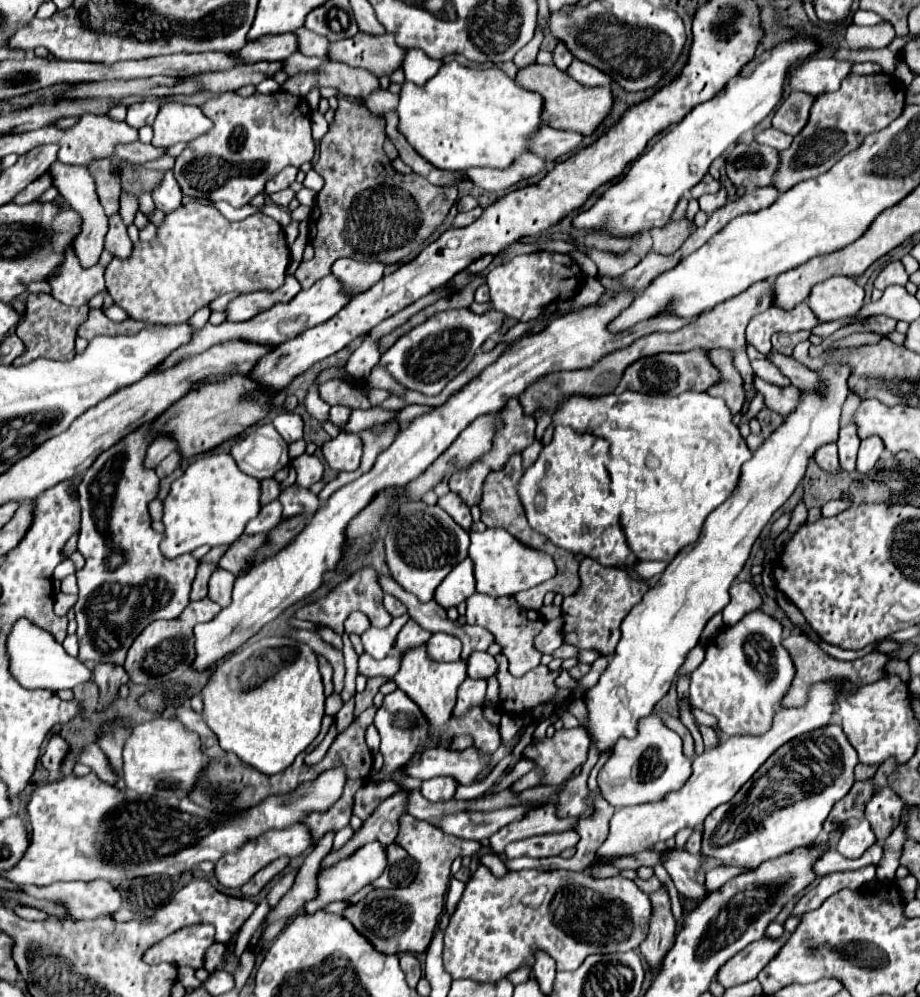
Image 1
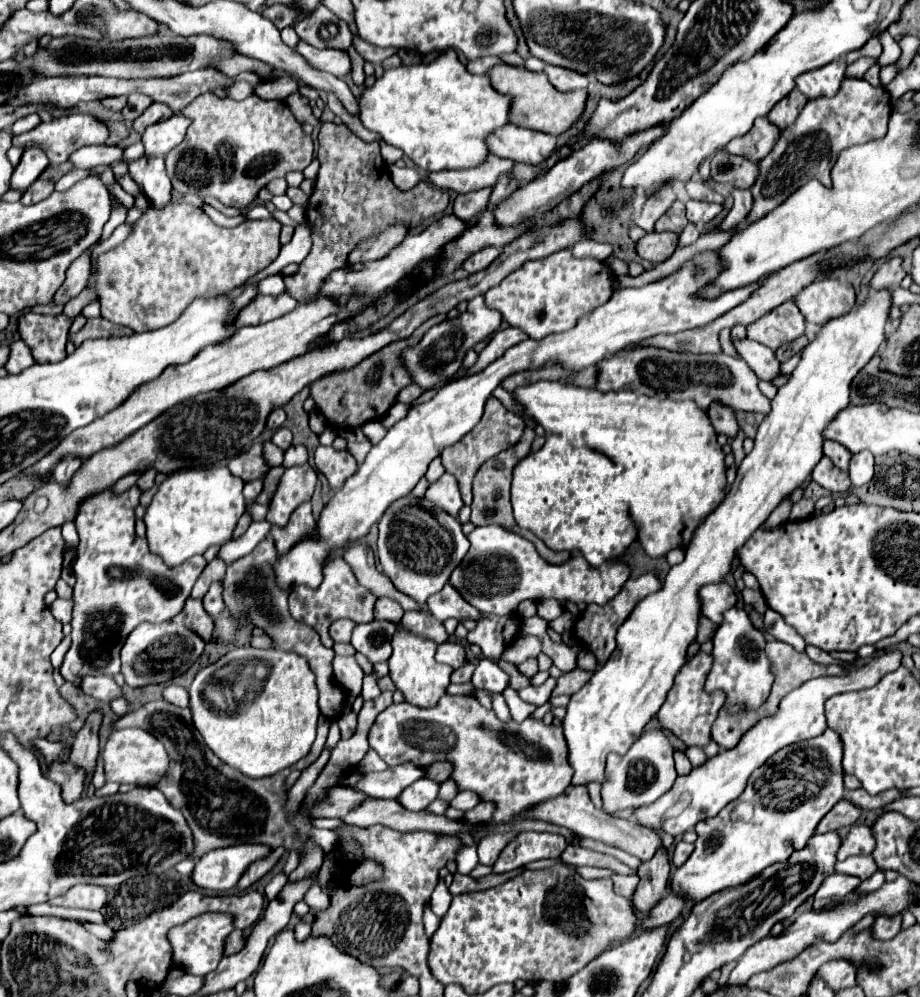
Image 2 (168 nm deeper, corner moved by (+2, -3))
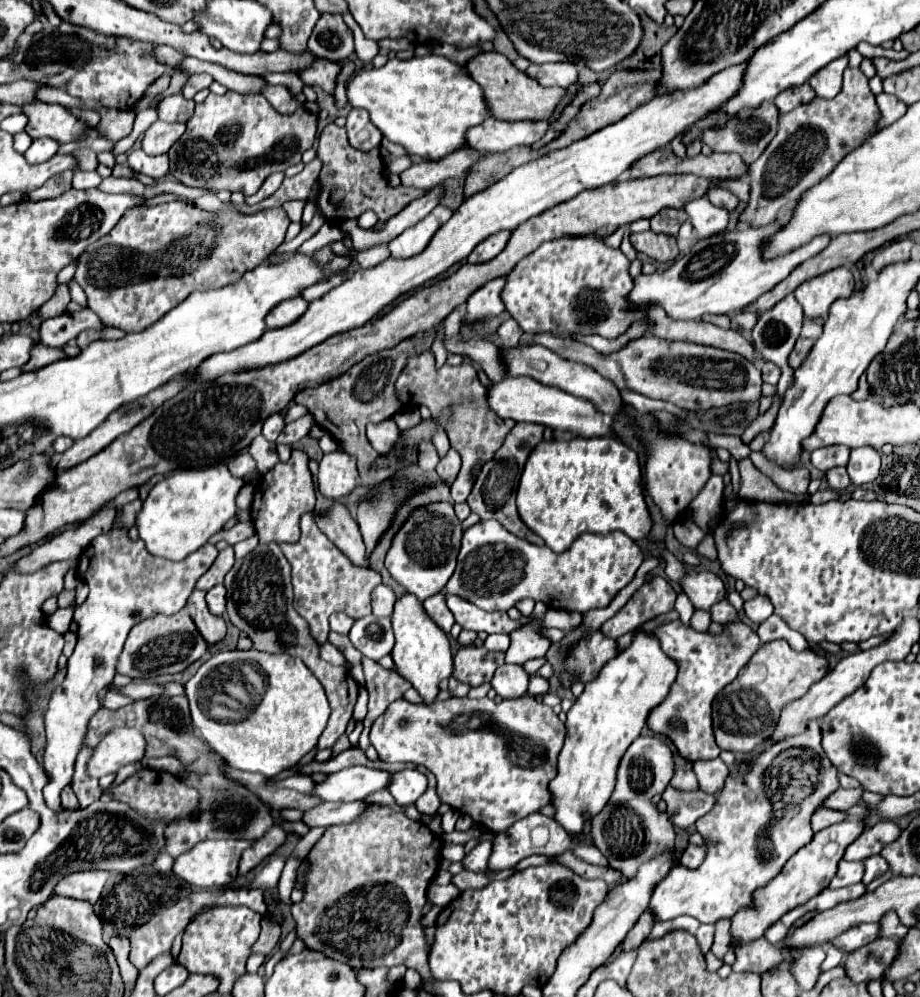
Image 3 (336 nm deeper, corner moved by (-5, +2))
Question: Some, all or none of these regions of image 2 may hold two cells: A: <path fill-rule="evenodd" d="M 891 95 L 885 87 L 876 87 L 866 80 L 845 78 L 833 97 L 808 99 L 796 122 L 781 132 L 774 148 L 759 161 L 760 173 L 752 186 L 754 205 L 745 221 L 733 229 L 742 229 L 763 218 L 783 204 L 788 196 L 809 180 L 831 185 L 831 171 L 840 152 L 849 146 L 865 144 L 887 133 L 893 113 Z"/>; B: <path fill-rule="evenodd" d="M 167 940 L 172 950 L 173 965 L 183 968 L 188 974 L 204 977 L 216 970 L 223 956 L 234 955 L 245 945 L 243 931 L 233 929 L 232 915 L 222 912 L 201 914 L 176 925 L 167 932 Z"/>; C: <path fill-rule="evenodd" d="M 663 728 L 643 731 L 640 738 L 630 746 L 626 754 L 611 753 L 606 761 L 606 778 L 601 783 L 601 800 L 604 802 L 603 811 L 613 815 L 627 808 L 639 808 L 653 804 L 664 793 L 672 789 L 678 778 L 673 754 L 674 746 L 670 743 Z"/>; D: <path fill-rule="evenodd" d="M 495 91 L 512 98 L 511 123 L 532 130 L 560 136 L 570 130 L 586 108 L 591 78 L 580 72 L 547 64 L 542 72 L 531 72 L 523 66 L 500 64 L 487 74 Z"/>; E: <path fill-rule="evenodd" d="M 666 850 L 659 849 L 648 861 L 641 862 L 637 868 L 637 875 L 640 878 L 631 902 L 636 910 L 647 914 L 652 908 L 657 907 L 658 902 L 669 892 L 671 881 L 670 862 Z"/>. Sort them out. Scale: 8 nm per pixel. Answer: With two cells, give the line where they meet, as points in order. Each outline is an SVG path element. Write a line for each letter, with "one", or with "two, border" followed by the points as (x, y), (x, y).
A: one
B: two, border (233, 929), (223, 942), (223, 955)
C: one
D: two, border (543, 71), (547, 78), (561, 91), (576, 88), (586, 88), (588, 90)
E: one

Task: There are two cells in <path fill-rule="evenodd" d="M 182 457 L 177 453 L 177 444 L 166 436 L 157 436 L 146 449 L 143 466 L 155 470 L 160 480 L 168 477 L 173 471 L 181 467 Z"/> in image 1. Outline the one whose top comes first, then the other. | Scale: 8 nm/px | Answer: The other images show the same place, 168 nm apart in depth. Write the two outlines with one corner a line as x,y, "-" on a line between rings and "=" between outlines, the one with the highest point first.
157,436
151,445
146,449
145,457
143,457
143,466
149,470
156,470
164,458
169,457
170,453
177,450
175,441
166,436
=
175,450
173,453
170,453
170,456
164,458
158,467
156,467
155,472
157,477
162,480
171,475
176,468
181,467
180,464
182,460
183,459
180,453
177,453
177,450

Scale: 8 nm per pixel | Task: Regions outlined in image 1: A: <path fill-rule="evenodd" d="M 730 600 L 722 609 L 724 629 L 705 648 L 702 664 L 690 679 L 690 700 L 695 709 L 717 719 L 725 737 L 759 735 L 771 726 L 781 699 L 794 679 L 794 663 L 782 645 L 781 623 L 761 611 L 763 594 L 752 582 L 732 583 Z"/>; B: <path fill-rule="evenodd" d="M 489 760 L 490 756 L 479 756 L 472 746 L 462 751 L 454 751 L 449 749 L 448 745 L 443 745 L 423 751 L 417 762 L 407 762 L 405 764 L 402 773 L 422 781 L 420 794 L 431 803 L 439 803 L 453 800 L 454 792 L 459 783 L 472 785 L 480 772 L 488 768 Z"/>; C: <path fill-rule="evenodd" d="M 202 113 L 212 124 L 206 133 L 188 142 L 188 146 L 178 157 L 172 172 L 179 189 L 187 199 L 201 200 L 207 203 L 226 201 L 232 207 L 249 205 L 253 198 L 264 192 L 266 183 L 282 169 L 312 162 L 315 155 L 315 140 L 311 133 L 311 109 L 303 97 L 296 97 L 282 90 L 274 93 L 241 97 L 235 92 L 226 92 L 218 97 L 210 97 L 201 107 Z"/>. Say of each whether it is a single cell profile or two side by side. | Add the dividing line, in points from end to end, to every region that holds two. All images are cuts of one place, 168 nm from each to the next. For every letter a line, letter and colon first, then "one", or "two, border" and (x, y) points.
A: two, border (758, 609), (746, 612), (734, 624), (725, 626)
B: two, border (422, 781), (434, 776), (445, 775), (451, 776), (458, 783)
C: one

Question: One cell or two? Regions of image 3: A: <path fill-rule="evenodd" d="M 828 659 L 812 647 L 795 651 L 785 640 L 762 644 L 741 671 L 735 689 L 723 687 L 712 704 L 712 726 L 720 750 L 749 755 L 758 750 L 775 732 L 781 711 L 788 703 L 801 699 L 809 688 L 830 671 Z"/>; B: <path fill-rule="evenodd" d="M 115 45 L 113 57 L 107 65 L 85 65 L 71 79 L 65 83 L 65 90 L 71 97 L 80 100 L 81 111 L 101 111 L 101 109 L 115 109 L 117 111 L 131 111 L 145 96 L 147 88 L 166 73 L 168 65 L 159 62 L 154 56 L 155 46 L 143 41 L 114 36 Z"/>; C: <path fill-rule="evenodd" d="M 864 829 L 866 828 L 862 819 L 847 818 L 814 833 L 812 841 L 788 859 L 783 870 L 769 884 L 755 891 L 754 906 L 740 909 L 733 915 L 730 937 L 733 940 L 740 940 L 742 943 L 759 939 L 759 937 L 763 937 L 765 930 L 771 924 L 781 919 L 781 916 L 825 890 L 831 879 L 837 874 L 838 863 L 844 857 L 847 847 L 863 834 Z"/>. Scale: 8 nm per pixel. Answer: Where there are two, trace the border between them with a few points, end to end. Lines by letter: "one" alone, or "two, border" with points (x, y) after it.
A: one
B: one
C: one

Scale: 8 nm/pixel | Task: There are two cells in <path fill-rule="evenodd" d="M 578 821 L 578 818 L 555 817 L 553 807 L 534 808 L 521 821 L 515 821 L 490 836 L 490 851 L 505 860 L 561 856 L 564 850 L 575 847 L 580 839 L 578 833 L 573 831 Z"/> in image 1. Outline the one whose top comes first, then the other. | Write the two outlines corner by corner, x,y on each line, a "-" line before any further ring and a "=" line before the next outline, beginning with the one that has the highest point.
553,807
534,808
521,821
515,821
490,836
490,851
502,857
509,843
537,835
573,830
578,821
578,818
555,817
=
573,830
528,837
506,845
502,858
514,860
516,858
561,856
564,850
575,847
579,839
578,833

